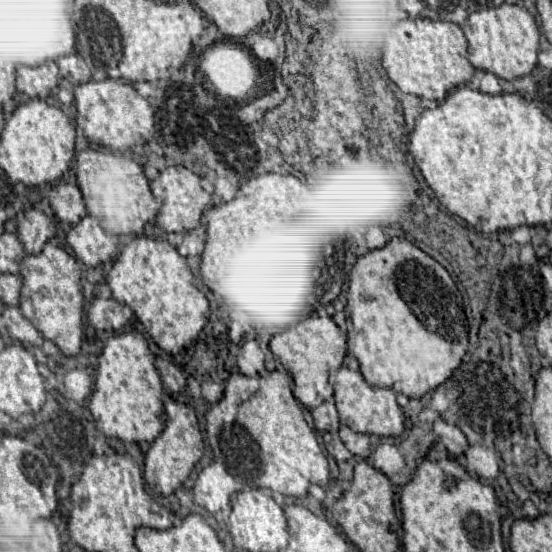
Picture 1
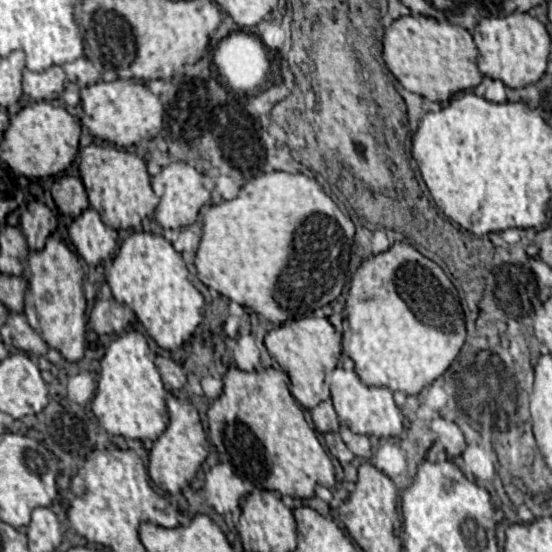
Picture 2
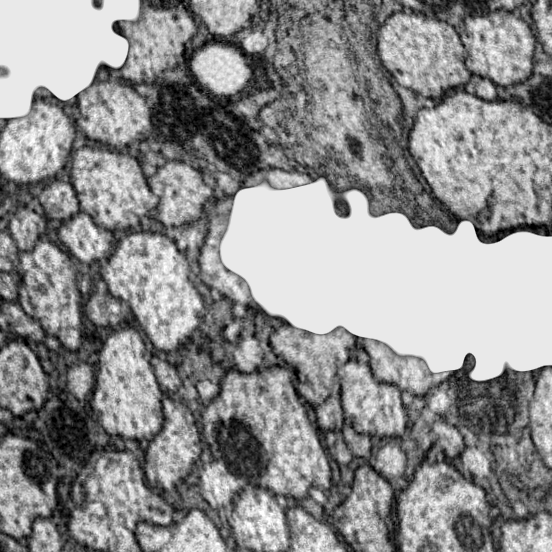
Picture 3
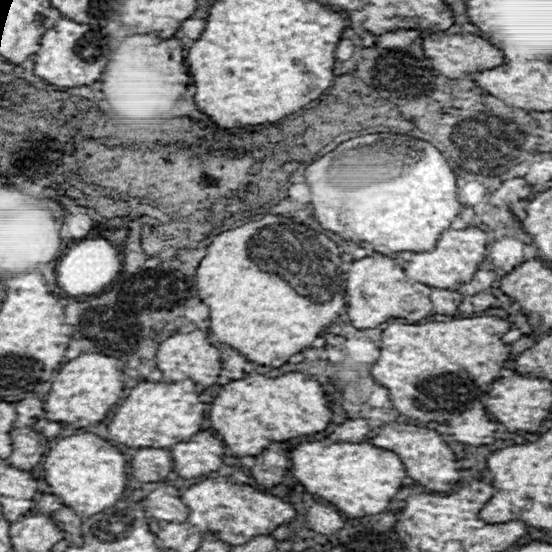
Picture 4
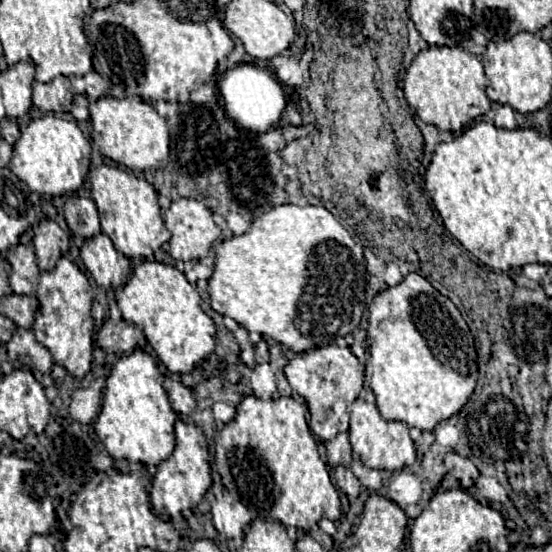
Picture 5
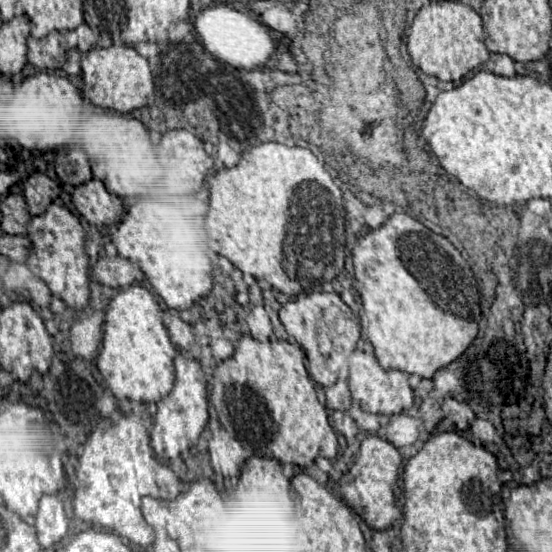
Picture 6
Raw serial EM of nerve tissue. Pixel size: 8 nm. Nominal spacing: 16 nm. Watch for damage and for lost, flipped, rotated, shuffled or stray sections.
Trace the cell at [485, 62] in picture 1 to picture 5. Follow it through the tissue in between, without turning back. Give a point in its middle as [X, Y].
[520, 72]

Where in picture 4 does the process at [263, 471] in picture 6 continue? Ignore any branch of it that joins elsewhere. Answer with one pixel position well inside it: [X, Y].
[522, 403]

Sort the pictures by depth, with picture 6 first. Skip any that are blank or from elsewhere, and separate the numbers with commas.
6, 5, 4, 3, 2, 1

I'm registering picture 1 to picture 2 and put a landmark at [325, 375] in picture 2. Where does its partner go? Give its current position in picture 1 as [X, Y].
[329, 374]

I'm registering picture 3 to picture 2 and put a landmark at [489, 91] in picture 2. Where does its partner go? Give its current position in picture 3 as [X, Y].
[479, 89]

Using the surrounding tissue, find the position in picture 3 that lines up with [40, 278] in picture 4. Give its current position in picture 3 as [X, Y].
[193, 33]

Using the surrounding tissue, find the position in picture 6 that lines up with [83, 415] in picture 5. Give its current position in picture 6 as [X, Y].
[85, 352]

